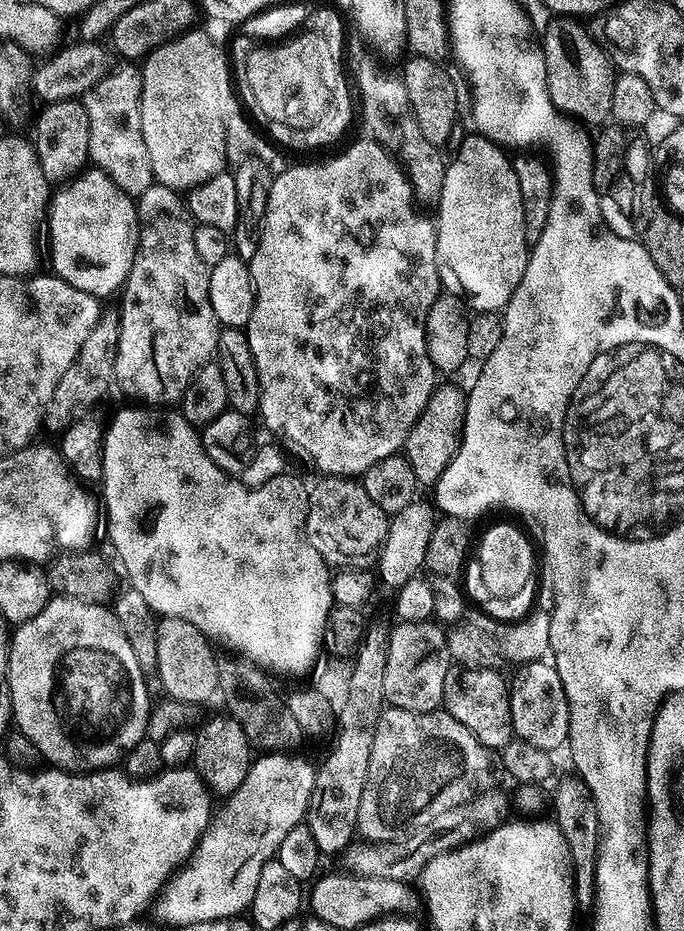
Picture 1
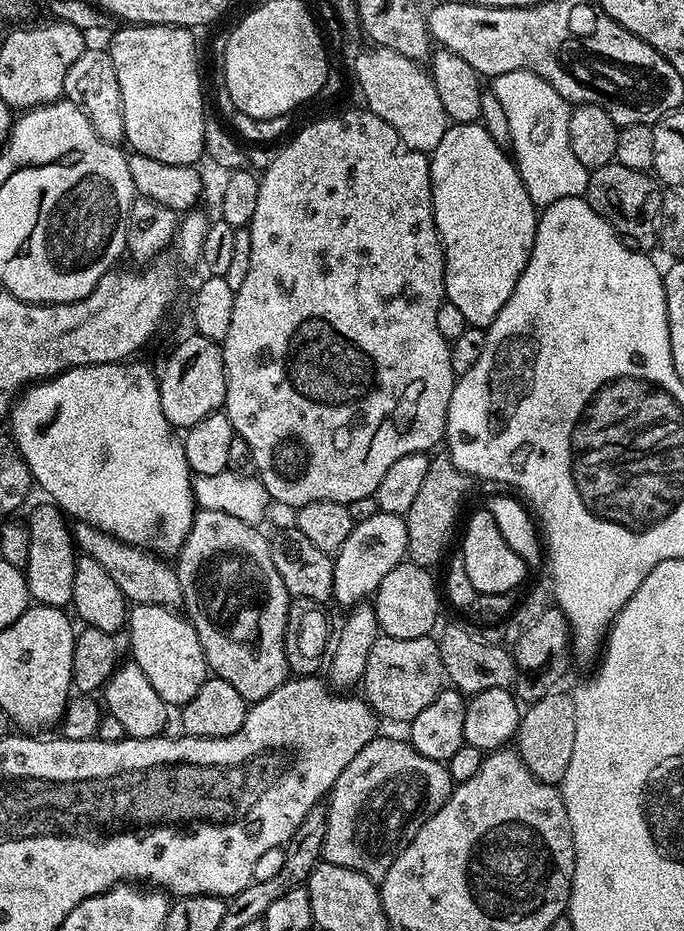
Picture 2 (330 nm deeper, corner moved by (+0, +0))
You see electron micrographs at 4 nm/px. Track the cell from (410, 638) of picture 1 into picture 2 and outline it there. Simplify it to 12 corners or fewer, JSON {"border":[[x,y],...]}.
{"border":[[377,635],[363,699],[410,722],[445,687],[437,641]]}

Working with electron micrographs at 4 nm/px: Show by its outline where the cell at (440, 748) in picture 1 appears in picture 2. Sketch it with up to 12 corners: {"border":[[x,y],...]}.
{"border":[[377,735],[327,797],[323,859],[383,880],[448,801],[441,761]]}

